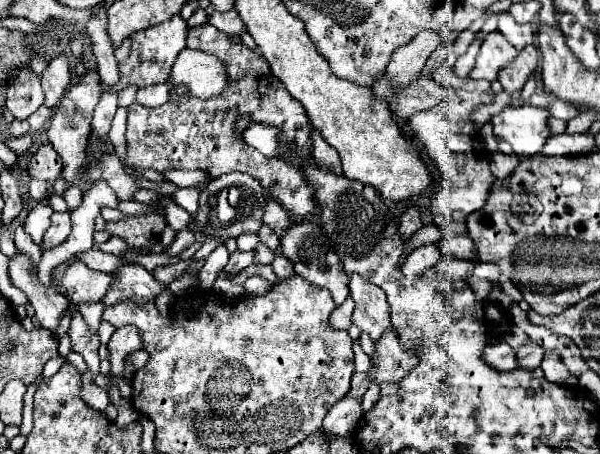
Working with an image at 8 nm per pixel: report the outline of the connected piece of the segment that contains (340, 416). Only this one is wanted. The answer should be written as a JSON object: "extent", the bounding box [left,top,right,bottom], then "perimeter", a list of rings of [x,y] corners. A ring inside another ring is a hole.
{"extent":[323,396,363,436],"perimeter":[[[345,396],[339,402],[335,402],[329,410],[329,414],[323,420],[323,430],[331,436],[349,436],[359,418],[363,416],[363,408],[361,408],[361,398],[355,396]]]}

